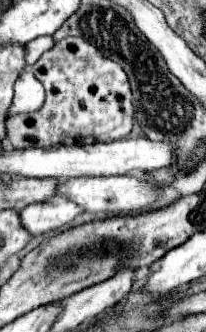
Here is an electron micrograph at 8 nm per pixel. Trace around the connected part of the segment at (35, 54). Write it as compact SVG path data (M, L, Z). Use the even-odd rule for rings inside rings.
M48 35L48 37L38 37L38 39L30 41L30 43L26 43L26 45L24 45L26 65L30 67L34 61L38 61L38 57L40 57L44 51L48 51L52 45L54 45L54 39L52 39L50 35Z

